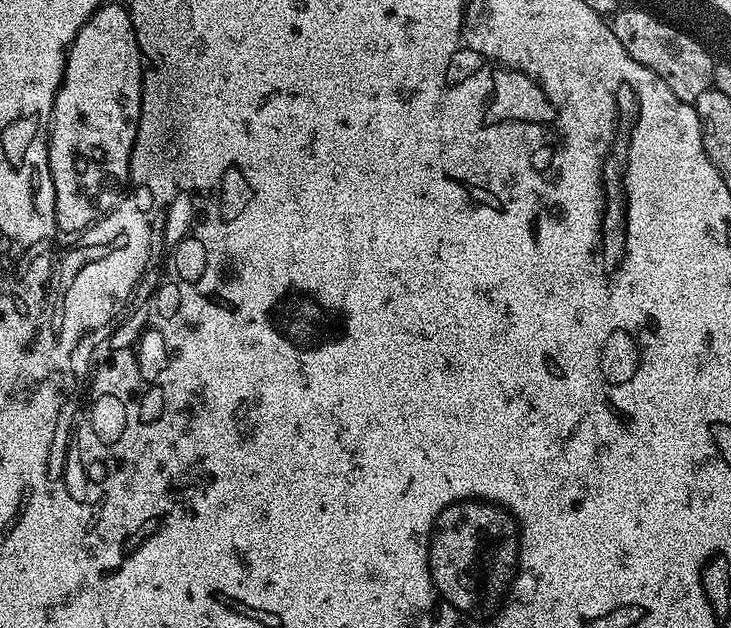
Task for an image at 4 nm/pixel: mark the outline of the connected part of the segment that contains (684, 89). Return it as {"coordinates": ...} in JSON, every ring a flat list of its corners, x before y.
{"coordinates":[[625,6,611,17,612,33,618,42,646,70,650,70,659,78,661,85,669,88,682,102,695,105,698,94,712,87,712,65,714,57,708,53,705,45,693,41,687,31,679,32,679,27,665,23,657,23,651,11]]}

